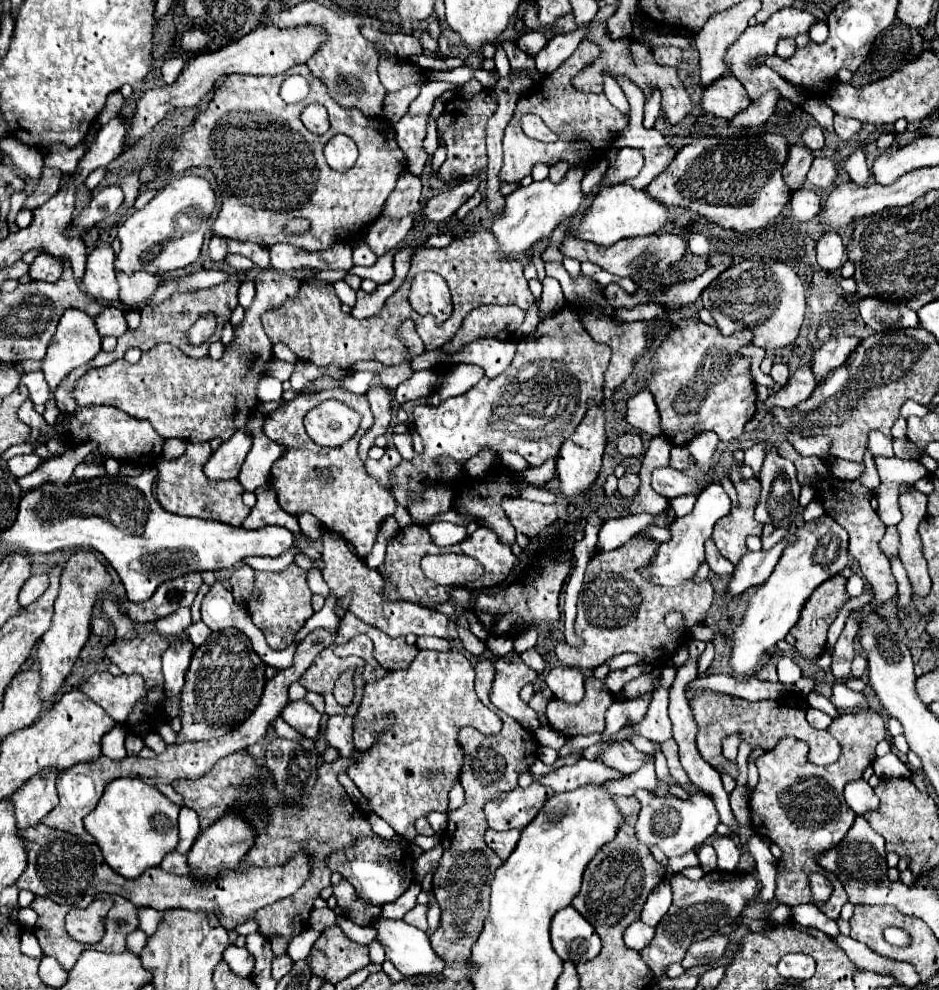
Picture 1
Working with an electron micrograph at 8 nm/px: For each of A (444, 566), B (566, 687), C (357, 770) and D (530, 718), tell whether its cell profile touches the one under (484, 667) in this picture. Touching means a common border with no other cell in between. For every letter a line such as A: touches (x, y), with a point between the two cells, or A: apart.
A: apart
B: apart
C: touches (474, 687)
D: touches (492, 681)

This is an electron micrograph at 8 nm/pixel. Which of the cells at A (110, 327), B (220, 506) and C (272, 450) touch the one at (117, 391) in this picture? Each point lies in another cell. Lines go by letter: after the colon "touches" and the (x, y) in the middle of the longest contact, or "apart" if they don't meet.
A: apart
B: touches (197, 442)
C: touches (249, 418)

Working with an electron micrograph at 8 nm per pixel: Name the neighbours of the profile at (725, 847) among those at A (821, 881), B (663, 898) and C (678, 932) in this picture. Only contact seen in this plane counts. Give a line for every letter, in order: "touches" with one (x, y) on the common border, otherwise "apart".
A: apart
B: apart
C: touches (727, 870)

